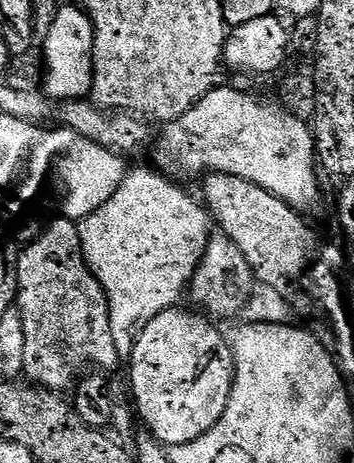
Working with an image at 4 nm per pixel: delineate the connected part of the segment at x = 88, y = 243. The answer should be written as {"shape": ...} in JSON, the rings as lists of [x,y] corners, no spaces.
{"shape":[[[135,170],[124,177],[108,202],[101,204],[97,212],[78,223],[83,258],[107,297],[116,355],[130,356],[135,341],[149,320],[161,312],[178,307],[182,303],[179,301],[188,293],[191,278],[195,275],[207,250],[208,239],[213,234],[208,211],[196,199],[195,202],[169,179],[162,178],[159,174],[150,174],[147,170]]]}

